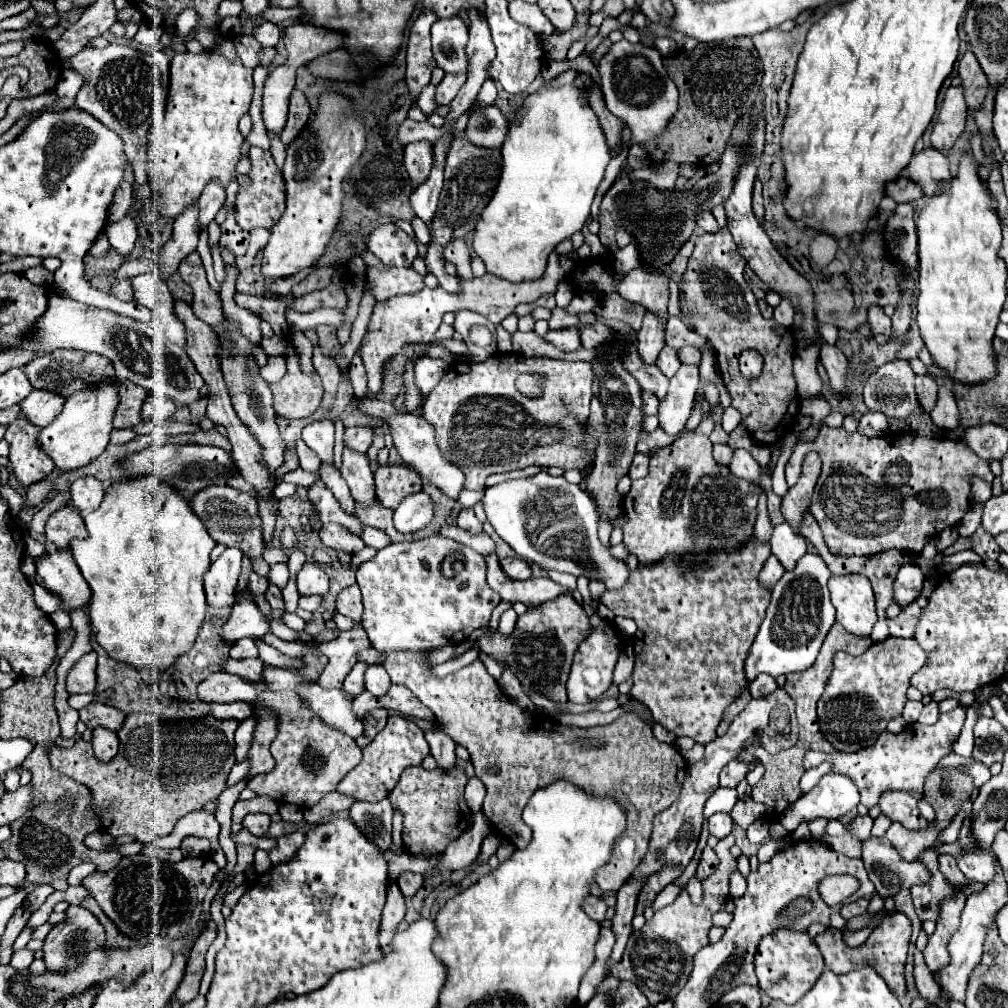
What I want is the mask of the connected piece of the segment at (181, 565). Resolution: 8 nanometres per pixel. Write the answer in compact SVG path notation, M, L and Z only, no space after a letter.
M142 476L120 480L120 484L110 484L102 506L94 512L88 512L84 516L84 522L88 530L86 540L72 540L70 552L68 548L54 550L48 556L36 558L36 582L62 598L64 612L84 608L90 602L88 616L94 638L116 662L134 666L136 670L168 670L180 656L188 654L196 640L196 632L204 622L206 598L202 578L210 568L210 550L216 546L216 542L208 536L204 524L190 510L188 500L164 482L158 482L156 476Z

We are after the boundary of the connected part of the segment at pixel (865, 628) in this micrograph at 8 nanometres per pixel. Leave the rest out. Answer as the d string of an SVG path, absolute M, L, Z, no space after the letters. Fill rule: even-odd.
M834 576L830 580L830 596L836 608L836 622L846 628L846 632L866 638L876 624L874 592L870 580L864 576Z

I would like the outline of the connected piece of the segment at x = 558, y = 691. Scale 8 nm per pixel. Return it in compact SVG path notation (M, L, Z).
M564 594L540 604L536 610L524 616L518 616L512 636L504 638L498 632L492 636L482 636L478 640L478 646L482 648L482 652L494 656L496 660L508 660L510 670L518 676L524 690L544 692L544 696L552 702L568 702L566 680L572 656L578 644L588 638L588 632L592 632L588 614L570 594Z

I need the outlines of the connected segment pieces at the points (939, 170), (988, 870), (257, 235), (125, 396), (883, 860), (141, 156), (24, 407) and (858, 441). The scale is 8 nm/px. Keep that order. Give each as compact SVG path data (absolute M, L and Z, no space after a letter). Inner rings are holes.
M934 148L916 152L906 170L910 178L922 186L926 196L936 196L940 190L940 182L952 178L948 158Z
M976 852L964 854L958 858L958 868L964 872L966 878L978 882L990 882L994 878L996 858L992 852Z
M256 228L256 230L250 232L250 244L248 244L248 252L246 252L246 256L248 256L250 262L254 260L256 252L260 248L264 248L264 244L268 242L268 236L270 236L270 230L264 230L264 228Z
M122 380L118 396L120 396L120 402L114 414L114 428L134 428L142 420L140 412L146 400L146 390L132 384L130 380Z
M882 836L882 838L868 838L864 842L864 848L862 848L862 860L864 860L864 866L866 866L866 872L870 874L870 880L874 882L876 886L876 892L880 896L896 896L902 888L910 888L910 886L916 886L916 884L928 884L932 874L928 872L928 868L922 864L920 858L908 862L904 860L896 848L892 848L892 844L888 844L888 838Z
M110 44L108 48L84 48L76 56L68 58L62 66L76 70L84 76L84 84L76 94L76 104L80 110L96 116L104 126L116 132L124 142L124 154L128 156L136 184L148 184L146 174L146 148L148 148L148 130L152 126L152 108L154 96L166 94L168 90L168 64L170 56L166 52L140 52L130 46ZM164 60L164 62L160 62Z
M32 390L28 398L20 402L20 412L28 422L36 424L38 428L44 428L62 412L62 406L62 396L56 396L46 390Z
M824 426L814 442L798 442L790 460L786 462L786 484L794 486L800 478L802 460L808 452L818 452L822 458L822 474L816 482L810 512L822 528L824 542L834 556L872 556L886 550L902 550L920 554L926 542L942 530L952 528L962 520L970 506L970 478L980 476L988 482L994 480L988 460L978 458L964 442L946 438L926 438L912 432L890 432L888 436L868 438L858 432L850 434L844 428Z

